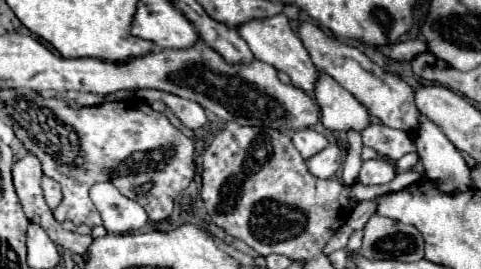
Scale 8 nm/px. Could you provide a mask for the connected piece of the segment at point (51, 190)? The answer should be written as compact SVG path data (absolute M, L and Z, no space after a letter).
M43 177L41 187L43 187L43 193L45 193L47 205L49 205L51 209L55 209L55 207L61 203L61 187L59 187L59 183L53 181L53 179L49 179L49 177Z

